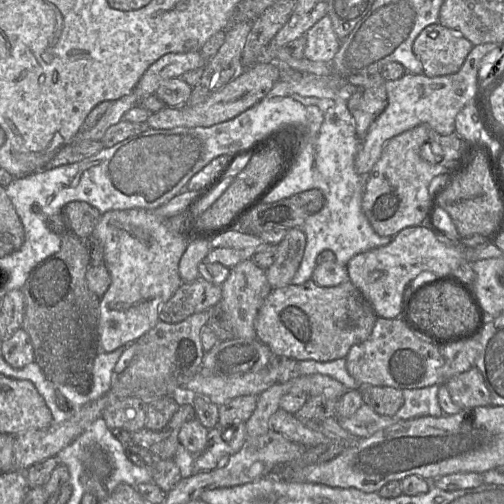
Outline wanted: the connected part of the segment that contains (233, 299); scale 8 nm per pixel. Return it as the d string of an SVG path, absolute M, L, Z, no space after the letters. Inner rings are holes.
M250 259L245 260L230 269L230 274L221 285L221 300L219 305L224 310L231 323L234 338L255 339L255 321L264 300L272 291L266 272L257 267Z

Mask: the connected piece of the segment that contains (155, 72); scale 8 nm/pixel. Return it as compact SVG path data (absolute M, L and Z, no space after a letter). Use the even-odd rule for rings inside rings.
M199 51L168 53L154 62L143 74L134 92L137 105L155 94L159 85L167 79L179 78L184 73L204 67L204 59Z

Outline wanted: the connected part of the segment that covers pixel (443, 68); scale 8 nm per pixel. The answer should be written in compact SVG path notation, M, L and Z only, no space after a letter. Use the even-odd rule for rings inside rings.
M441 25L425 27L413 43L413 52L428 77L456 73L474 45L459 32Z

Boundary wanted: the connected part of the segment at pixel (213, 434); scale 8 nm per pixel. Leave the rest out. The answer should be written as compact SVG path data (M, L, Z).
M235 423L228 426L217 426L207 434L207 446L198 456L193 458L194 474L198 471L210 471L224 467L230 456L237 453L247 439L246 423Z

